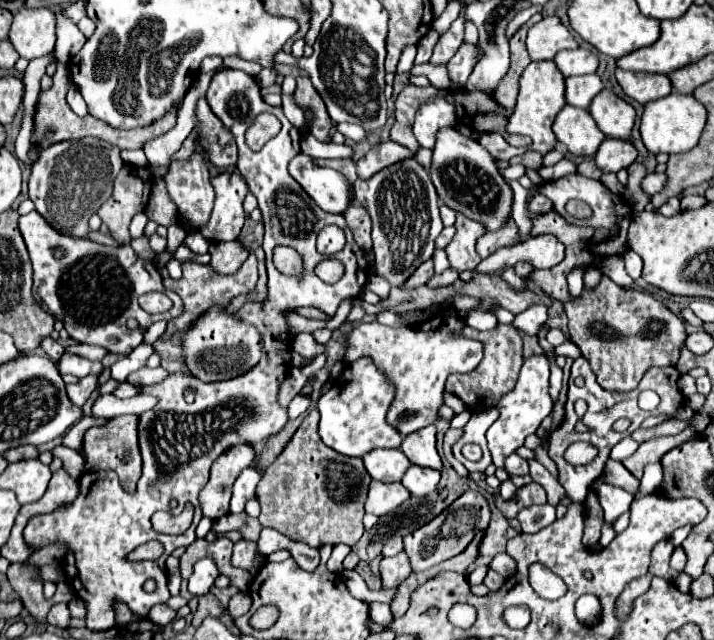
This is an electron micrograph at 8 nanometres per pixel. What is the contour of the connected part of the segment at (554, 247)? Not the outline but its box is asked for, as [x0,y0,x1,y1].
[474,235,566,273]

